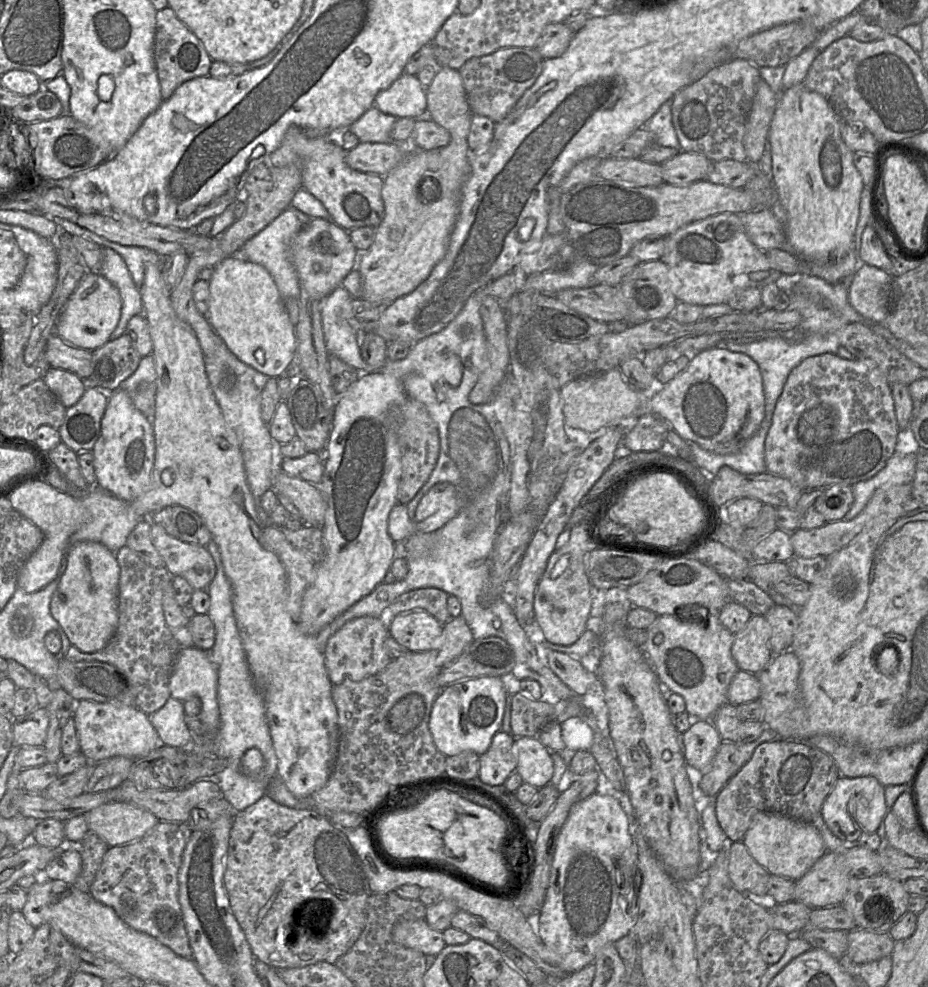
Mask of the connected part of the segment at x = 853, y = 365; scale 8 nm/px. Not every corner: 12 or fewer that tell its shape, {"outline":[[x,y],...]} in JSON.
{"outline":[[833,353],[790,372],[766,472],[802,491],[895,453],[891,385]]}

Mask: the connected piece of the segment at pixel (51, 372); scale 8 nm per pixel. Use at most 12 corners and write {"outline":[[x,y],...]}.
{"outline":[[49,368],[42,380],[65,408],[85,391],[79,376]]}

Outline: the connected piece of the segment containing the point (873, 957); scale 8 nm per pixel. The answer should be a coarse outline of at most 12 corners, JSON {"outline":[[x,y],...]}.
{"outline":[[855,929],[845,956],[862,965],[891,956],[888,932]]}

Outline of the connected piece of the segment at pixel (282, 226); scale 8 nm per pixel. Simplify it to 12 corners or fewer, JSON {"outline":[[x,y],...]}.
{"outline":[[290,205],[230,257],[262,265],[299,300],[294,238],[310,217]]}

